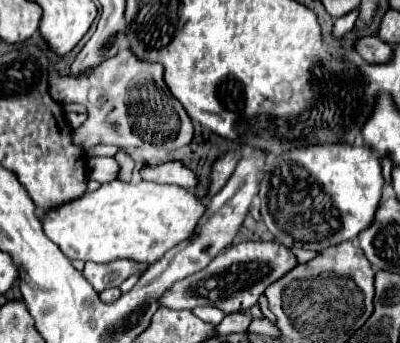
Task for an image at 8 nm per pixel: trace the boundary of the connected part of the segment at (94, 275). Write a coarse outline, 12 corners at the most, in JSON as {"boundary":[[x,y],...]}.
{"boundary":[[127,261],[85,263],[83,277],[103,301],[115,301],[119,285],[147,265]]}

